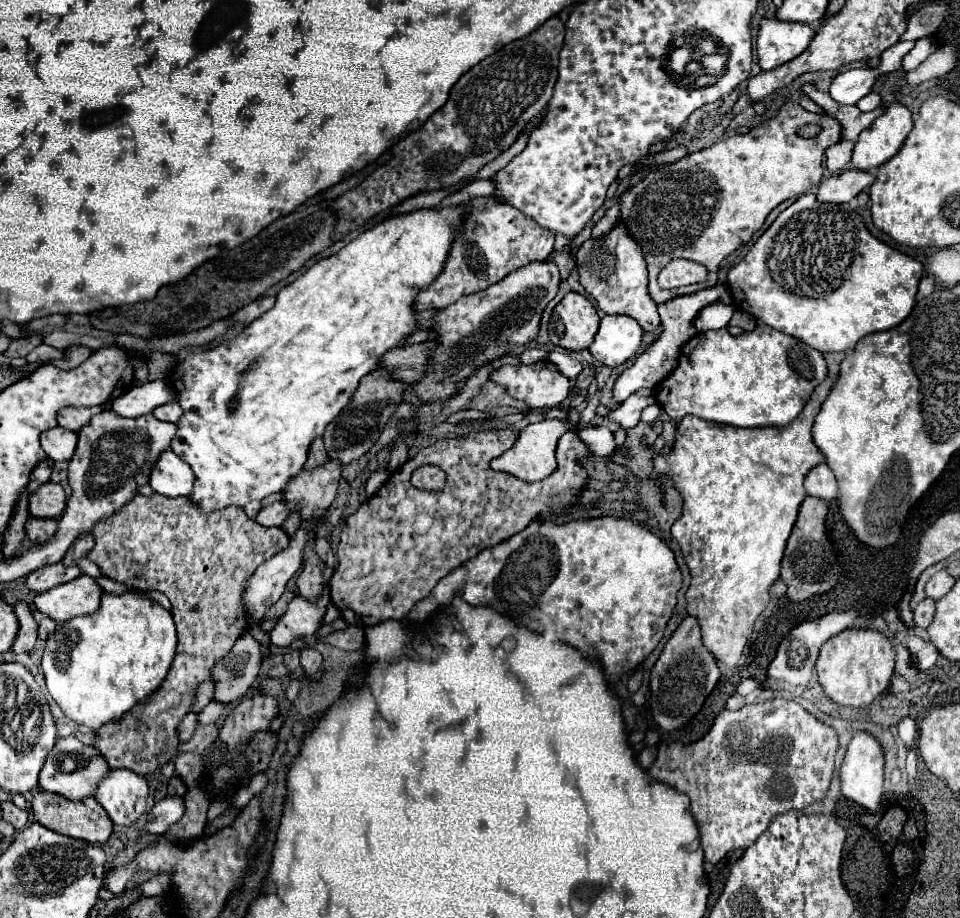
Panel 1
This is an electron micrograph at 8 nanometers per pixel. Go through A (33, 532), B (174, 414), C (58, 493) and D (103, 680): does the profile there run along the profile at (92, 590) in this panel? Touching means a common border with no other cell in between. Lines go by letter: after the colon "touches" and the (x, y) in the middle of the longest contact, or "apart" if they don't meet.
A: apart
B: apart
C: apart
D: touches (84, 614)

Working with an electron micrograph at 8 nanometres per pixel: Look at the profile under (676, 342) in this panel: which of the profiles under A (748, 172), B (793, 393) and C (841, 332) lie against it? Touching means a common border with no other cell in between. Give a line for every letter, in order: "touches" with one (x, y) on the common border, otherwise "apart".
A: touches (686, 294)
B: touches (677, 361)
C: touches (731, 294)

